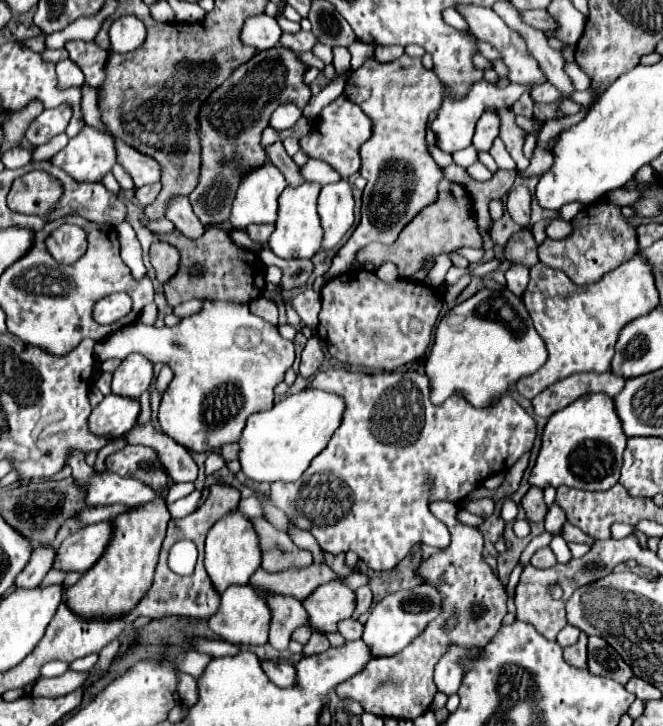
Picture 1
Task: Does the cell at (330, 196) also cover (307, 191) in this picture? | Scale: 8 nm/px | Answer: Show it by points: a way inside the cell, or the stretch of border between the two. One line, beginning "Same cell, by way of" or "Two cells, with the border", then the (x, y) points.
Two cells, with the border (322, 186), (317, 201), (317, 211), (321, 220), (321, 225), (324, 229), (324, 239), (321, 243), (322, 250)

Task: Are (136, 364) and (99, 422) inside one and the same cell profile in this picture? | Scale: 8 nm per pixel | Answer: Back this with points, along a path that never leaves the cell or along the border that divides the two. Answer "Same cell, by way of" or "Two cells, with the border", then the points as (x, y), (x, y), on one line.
Two cells, with the border (111, 393), (119, 394), (121, 397), (139, 399)

